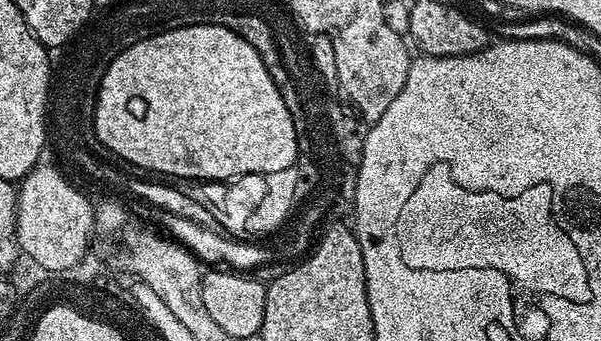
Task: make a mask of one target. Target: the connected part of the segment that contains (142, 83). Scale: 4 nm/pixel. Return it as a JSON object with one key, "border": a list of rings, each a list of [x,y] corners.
{"border":[[[193,24],[192,27],[182,27],[181,29],[173,29],[172,31],[166,31],[160,35],[154,35],[149,37],[145,41],[137,41],[137,45],[133,45],[129,49],[125,49],[119,54],[118,57],[108,65],[107,71],[103,74],[103,79],[99,83],[99,89],[95,95],[95,109],[94,109],[94,130],[95,135],[100,142],[104,144],[116,156],[119,161],[124,163],[132,163],[135,167],[144,167],[147,171],[156,171],[156,176],[167,177],[163,175],[171,175],[175,179],[194,179],[196,181],[234,181],[240,177],[248,176],[264,176],[269,173],[281,173],[285,169],[289,169],[295,160],[299,156],[299,147],[297,133],[294,129],[293,117],[290,116],[289,109],[286,108],[286,103],[283,100],[281,93],[278,91],[277,85],[274,84],[273,78],[270,77],[266,71],[265,65],[262,63],[262,59],[259,56],[257,49],[253,45],[241,39],[237,32],[231,32],[229,28],[219,27],[217,24]]]}

